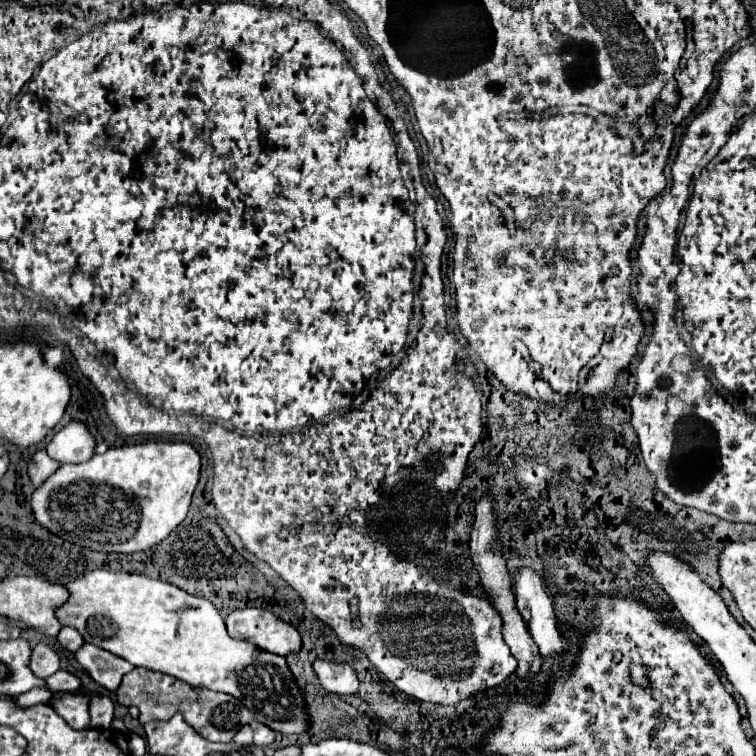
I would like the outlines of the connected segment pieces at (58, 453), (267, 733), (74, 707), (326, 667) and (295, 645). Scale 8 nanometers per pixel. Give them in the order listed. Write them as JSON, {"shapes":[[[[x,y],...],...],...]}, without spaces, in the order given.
{"shapes":[[[[72,421],[46,447],[48,457],[64,463],[82,463],[94,455],[94,437],[84,423]]],[[[252,721],[252,729],[254,729],[254,745],[256,747],[268,747],[270,743],[274,743],[276,733],[272,729],[268,729],[266,725]]],[[[68,695],[60,701],[52,701],[52,707],[68,725],[75,730],[88,729],[90,717],[88,717],[88,695]]],[[[314,661],[314,673],[318,683],[336,695],[354,695],[358,691],[356,671],[346,663],[332,663],[332,661]]],[[[236,609],[226,617],[228,635],[250,641],[258,649],[274,655],[294,655],[302,649],[300,633],[266,609]]]]}

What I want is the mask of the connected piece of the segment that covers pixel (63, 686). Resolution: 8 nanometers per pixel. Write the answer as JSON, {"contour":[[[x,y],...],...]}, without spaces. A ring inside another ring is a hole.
{"contour":[[[58,671],[56,675],[48,677],[44,683],[54,693],[56,691],[76,691],[80,687],[80,679],[74,677],[74,675],[70,675],[68,671]]]}

